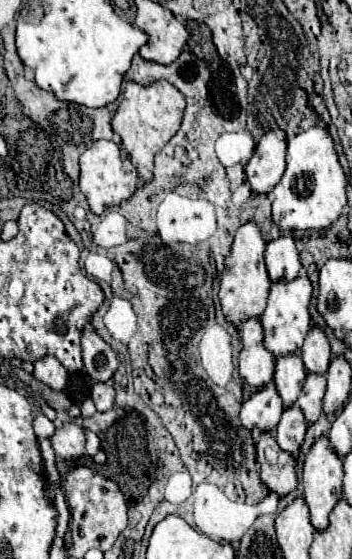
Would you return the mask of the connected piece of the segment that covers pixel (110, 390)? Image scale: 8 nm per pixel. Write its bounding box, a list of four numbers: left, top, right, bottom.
[91,382,115,412]

